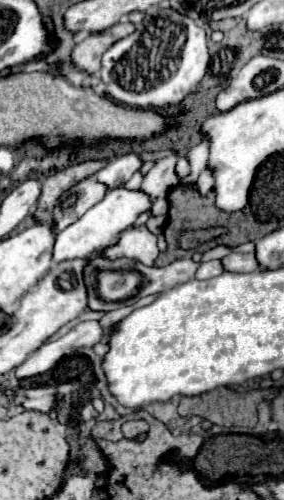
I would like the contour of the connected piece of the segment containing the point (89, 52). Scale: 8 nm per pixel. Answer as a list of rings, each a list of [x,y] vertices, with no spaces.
[[[117,23],[109,27],[109,31],[103,31],[101,35],[87,35],[83,41],[79,41],[71,51],[71,63],[75,69],[85,71],[87,75],[95,75],[101,65],[101,55],[119,39],[131,35],[135,31],[133,23]]]

